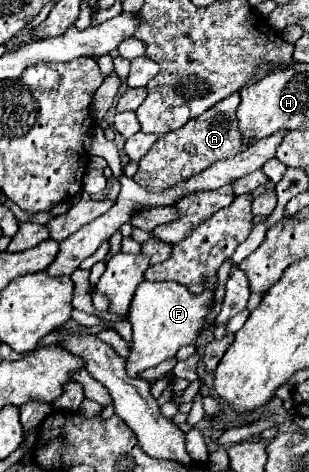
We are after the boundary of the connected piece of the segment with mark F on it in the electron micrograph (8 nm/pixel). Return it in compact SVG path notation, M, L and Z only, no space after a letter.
M144 280L136 294L134 304L130 306L130 324L132 324L132 346L126 360L128 376L138 378L144 370L158 366L168 358L176 358L182 346L194 344L200 336L206 316L214 306L214 290L204 288L204 292L192 294L186 286L178 282L148 282Z

